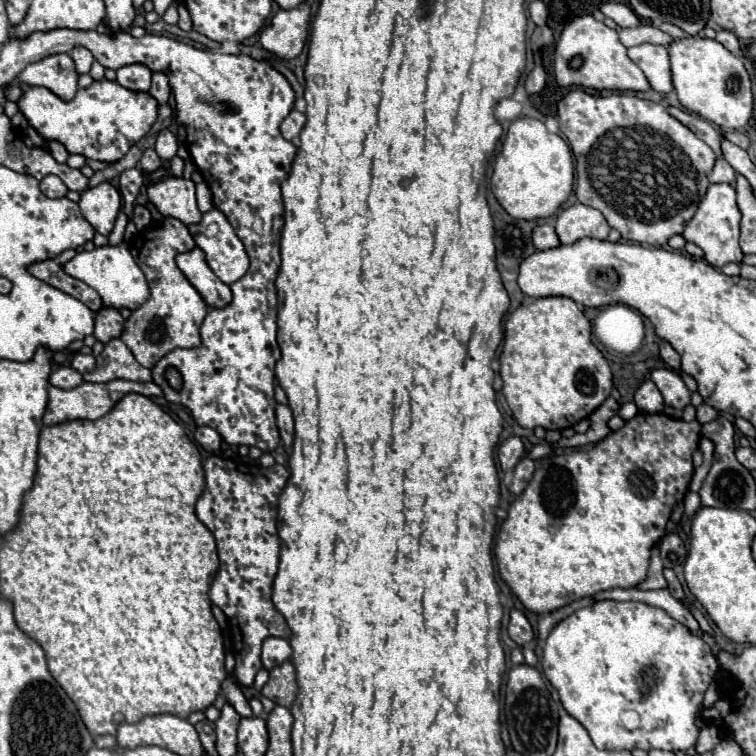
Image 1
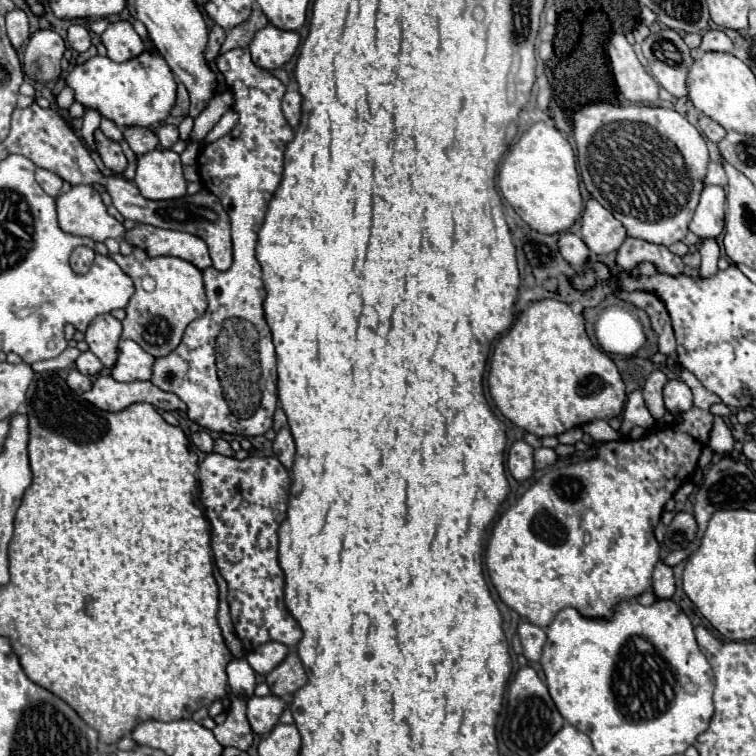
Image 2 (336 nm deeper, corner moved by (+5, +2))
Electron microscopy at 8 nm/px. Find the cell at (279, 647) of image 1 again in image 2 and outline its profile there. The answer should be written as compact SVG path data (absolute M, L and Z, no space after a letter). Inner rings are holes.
M267 642L267 644L261 644L259 648L255 648L253 652L249 652L247 662L257 674L269 674L279 662L283 662L287 652L289 652L289 648L285 644Z

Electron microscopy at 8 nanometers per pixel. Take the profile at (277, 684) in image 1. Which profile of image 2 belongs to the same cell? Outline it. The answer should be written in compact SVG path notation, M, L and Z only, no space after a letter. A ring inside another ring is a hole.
M291 652L277 668L267 674L267 686L277 698L287 698L305 686L307 676L297 652Z

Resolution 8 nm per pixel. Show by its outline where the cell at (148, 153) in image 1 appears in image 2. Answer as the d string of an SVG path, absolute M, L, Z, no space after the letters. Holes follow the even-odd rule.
M129 126L129 128L123 128L123 136L125 136L125 140L131 146L131 150L137 156L143 156L143 154L147 154L147 152L151 152L151 150L155 150L159 146L157 136L149 128Z

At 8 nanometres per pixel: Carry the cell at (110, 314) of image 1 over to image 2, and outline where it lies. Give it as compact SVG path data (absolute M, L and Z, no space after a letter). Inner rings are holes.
M101 314L85 332L89 350L103 362L105 368L113 368L117 360L117 342L121 338L121 322L111 314Z

